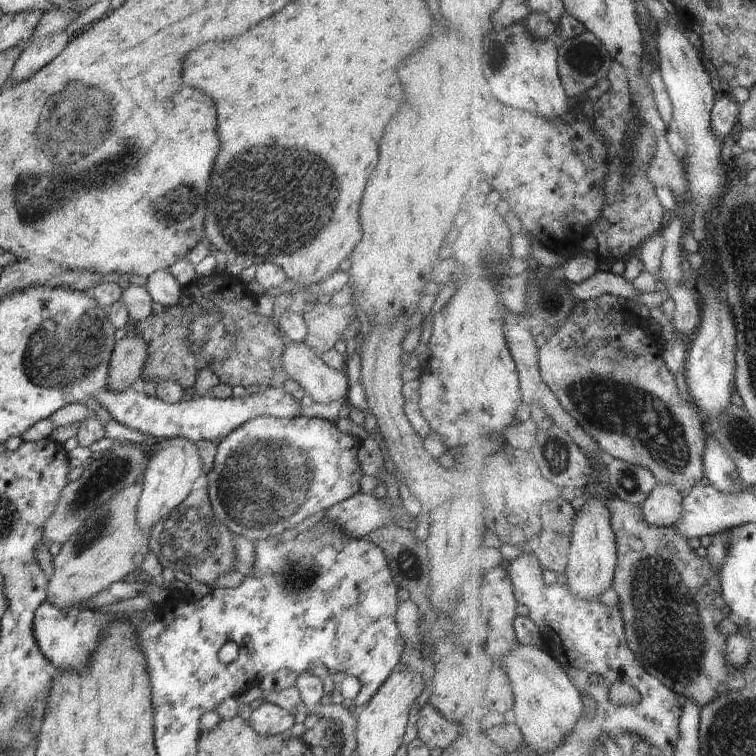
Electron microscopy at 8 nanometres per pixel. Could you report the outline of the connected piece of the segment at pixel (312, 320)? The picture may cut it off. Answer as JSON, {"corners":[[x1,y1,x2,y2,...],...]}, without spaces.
{"corners":[[317,304,311,312,303,315,308,333,306,344,318,357,334,348,338,340,344,340,344,334,355,326,357,316,351,305,338,307,329,304]]}

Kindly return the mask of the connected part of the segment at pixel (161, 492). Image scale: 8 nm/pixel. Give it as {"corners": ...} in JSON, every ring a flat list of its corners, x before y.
{"corners":[[175,437,170,440,153,441,149,446,152,454,143,475,141,496,136,510,137,528,142,533,152,533,153,527,164,516,180,507,188,494,193,492,196,479,202,475,202,462,194,443]]}

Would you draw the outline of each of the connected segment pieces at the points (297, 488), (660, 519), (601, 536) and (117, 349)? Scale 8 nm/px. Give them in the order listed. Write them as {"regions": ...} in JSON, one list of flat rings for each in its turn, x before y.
{"regions":[[[259,415,248,420,216,443,217,454,214,467,207,475,206,490,218,525,252,543,274,534,279,536,288,528,302,527,310,515,330,509,360,492,359,482,364,473,357,453,361,445,362,442,339,432,338,424,328,420,301,415,290,419]],[[662,485,646,500,643,514,654,527,673,527,682,519,684,496,671,485]],[[592,498,577,512,573,546,567,567,568,586,584,599,600,599,605,590,615,587,619,568,619,542,613,528,613,513,606,500]],[[135,333,116,341,109,361,107,390,122,393,138,386,148,354,148,341]]]}

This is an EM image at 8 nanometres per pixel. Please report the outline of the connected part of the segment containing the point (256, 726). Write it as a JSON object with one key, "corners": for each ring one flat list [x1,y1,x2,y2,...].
{"corners":[[265,702,250,714,248,722,257,734,273,736,289,731,295,719,281,707]]}

